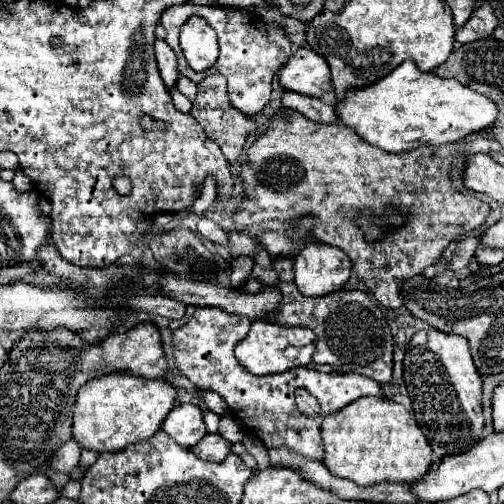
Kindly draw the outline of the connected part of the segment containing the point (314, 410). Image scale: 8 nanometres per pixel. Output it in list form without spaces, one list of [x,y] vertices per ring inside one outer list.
[[[306,389],[296,391],[296,405],[308,417],[318,417],[318,399],[310,395]]]

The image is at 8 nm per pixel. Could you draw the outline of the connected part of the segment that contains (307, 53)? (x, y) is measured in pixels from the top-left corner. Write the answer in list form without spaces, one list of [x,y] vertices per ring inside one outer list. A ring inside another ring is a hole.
[[[300,47],[290,61],[280,69],[280,83],[288,91],[326,97],[332,91],[330,69],[326,67],[326,59],[316,55],[310,47]]]

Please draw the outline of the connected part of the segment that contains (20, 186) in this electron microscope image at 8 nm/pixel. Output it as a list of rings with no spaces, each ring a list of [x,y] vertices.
[[[20,169],[16,171],[16,175],[12,179],[12,185],[14,185],[16,191],[30,191],[32,189],[32,183],[30,183],[28,175],[24,175],[24,171],[20,171]]]

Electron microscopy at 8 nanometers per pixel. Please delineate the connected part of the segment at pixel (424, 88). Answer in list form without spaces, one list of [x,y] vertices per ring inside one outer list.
[[[406,59],[392,73],[378,79],[376,83],[370,83],[368,87],[352,87],[350,91],[346,91],[346,97],[336,101],[336,115],[342,125],[352,129],[358,137],[368,141],[370,145],[384,149],[388,153],[402,153],[418,149],[422,145],[452,143],[464,139],[472,131],[482,131],[494,123],[498,109],[486,95],[470,91],[456,79],[440,79],[434,73],[422,73],[412,63],[412,59]]]

